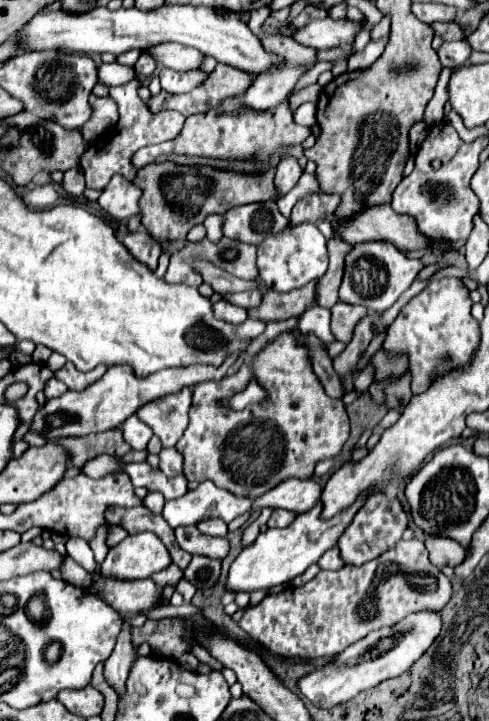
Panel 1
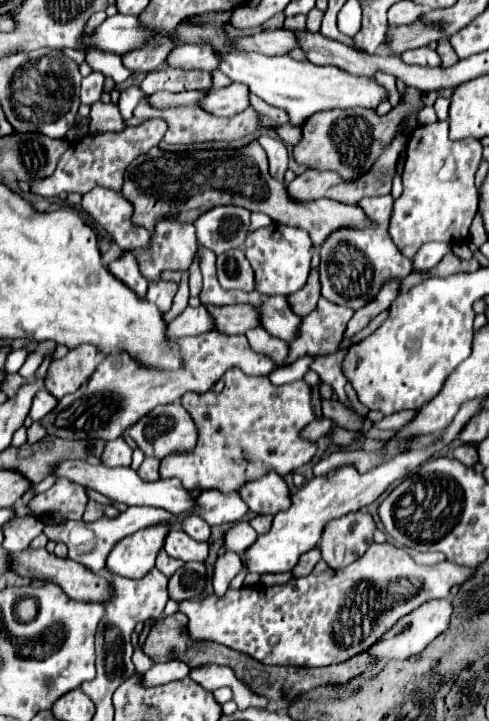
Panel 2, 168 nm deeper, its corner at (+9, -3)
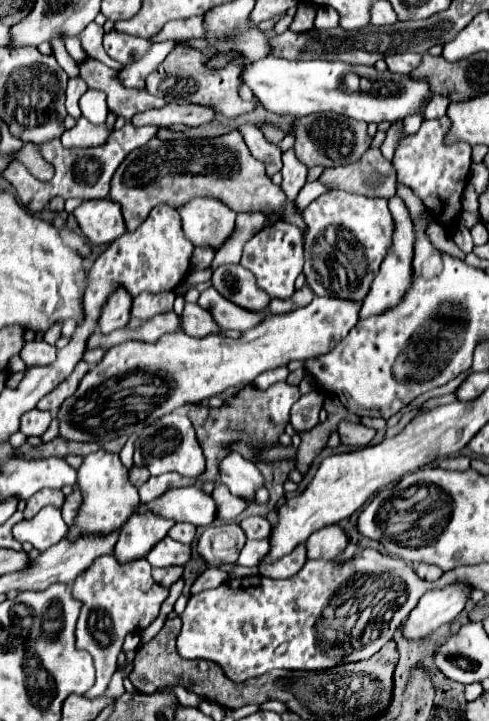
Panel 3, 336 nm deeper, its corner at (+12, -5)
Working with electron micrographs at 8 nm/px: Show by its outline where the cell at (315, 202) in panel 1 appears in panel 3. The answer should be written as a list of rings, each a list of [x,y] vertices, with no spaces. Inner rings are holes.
[[[368,149],[358,163],[352,163],[346,167],[324,169],[324,173],[320,175],[318,181],[328,183],[328,189],[340,189],[340,191],[356,193],[356,195],[366,195],[366,197],[388,199],[396,193],[396,169],[392,167],[392,163],[388,159],[384,159],[380,149]]]

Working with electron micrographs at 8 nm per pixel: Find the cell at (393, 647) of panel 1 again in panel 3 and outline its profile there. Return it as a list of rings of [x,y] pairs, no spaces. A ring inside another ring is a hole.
[[[448,585],[444,589],[424,593],[408,619],[400,625],[402,635],[406,639],[424,639],[440,625],[452,623],[464,609],[468,595],[470,589],[464,585]]]

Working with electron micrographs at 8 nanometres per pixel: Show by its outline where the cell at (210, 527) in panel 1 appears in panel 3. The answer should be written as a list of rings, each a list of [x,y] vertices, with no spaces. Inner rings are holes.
[[[176,523],[168,535],[180,543],[192,543],[196,537],[196,527],[192,527],[190,523]]]

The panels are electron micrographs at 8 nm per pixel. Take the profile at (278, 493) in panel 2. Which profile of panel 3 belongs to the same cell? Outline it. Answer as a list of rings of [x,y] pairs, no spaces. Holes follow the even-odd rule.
[[[234,451],[220,463],[220,483],[224,483],[232,491],[232,495],[254,503],[256,489],[264,487],[264,475],[256,467],[256,463],[244,459]]]

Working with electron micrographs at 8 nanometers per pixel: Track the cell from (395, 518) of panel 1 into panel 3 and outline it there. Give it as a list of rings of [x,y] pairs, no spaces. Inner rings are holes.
[[[328,525],[314,531],[308,541],[308,559],[336,559],[348,545],[348,535],[340,525]]]

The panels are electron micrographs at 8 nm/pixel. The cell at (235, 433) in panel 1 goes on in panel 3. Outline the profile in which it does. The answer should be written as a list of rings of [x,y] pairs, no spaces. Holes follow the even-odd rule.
[[[248,383],[244,389],[240,389],[236,395],[228,395],[224,399],[224,405],[218,409],[210,409],[208,405],[194,405],[188,403],[188,419],[192,421],[198,441],[204,449],[204,457],[206,457],[206,471],[204,475],[198,475],[196,479],[184,479],[184,475],[176,475],[176,473],[164,473],[158,477],[150,477],[138,491],[140,491],[140,501],[152,501],[156,497],[160,497],[166,489],[170,487],[192,487],[198,483],[216,483],[218,475],[220,475],[220,459],[224,459],[224,455],[232,453],[232,445],[238,441],[244,441],[246,445],[250,445],[252,449],[270,449],[278,445],[278,437],[284,433],[288,419],[290,419],[290,409],[292,405],[300,399],[298,387],[290,385],[290,383],[276,383],[268,389],[258,389],[252,383]]]

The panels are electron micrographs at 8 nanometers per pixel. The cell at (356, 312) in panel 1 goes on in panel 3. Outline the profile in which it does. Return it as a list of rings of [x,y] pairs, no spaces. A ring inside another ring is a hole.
[[[316,297],[310,305],[300,307],[288,315],[268,315],[264,323],[242,333],[242,337],[238,339],[232,339],[226,335],[208,335],[208,337],[196,339],[196,337],[184,335],[184,331],[168,333],[160,337],[156,343],[128,339],[120,345],[110,347],[104,359],[90,367],[86,377],[80,381],[76,393],[62,403],[58,411],[58,423],[60,423],[58,435],[62,439],[96,441],[96,443],[106,443],[120,435],[134,435],[138,429],[138,423],[150,425],[152,421],[172,413],[184,403],[202,403],[212,395],[224,393],[228,387],[250,383],[260,373],[288,365],[294,359],[306,361],[328,353],[356,325],[358,309],[360,309],[360,303],[352,303],[346,299]]]

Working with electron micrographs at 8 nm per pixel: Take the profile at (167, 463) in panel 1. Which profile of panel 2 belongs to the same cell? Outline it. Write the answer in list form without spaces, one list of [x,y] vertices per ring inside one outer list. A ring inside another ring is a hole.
[[[147,457],[147,459],[141,463],[141,467],[137,469],[139,477],[141,477],[143,481],[157,481],[157,479],[159,479],[159,463],[161,463],[161,461],[155,461],[155,457]]]

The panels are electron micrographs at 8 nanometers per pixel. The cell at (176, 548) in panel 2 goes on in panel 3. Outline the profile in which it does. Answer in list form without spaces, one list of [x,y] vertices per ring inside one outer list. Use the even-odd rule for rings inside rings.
[[[164,537],[150,553],[148,563],[152,567],[172,567],[172,565],[186,565],[192,559],[192,547],[184,543],[176,543],[170,537]]]

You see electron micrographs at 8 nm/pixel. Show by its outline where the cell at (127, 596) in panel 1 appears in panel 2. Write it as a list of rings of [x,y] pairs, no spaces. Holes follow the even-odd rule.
[[[23,549],[19,553],[9,555],[9,569],[19,575],[19,577],[29,577],[31,581],[47,581],[59,585],[71,599],[77,601],[99,601],[105,603],[105,599],[111,595],[111,585],[107,583],[105,573],[91,573],[89,569],[83,569],[83,565],[71,561],[71,559],[61,559],[47,549]]]

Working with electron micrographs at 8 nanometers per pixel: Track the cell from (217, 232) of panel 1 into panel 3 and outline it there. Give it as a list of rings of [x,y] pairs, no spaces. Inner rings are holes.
[[[208,287],[206,291],[200,293],[198,305],[208,309],[214,315],[214,319],[222,325],[222,329],[248,331],[248,329],[256,327],[256,323],[262,323],[266,317],[266,311],[254,313],[254,311],[244,311],[242,307],[236,307],[236,303],[232,305],[232,301],[218,295],[218,291],[214,287]]]

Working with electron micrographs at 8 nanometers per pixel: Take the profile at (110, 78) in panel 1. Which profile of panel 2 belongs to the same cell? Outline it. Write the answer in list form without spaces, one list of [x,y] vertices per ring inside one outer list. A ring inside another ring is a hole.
[[[91,73],[87,77],[83,77],[83,83],[81,83],[81,103],[85,105],[91,105],[95,101],[99,101],[101,93],[103,93],[103,81],[105,81],[105,75],[101,73]]]

